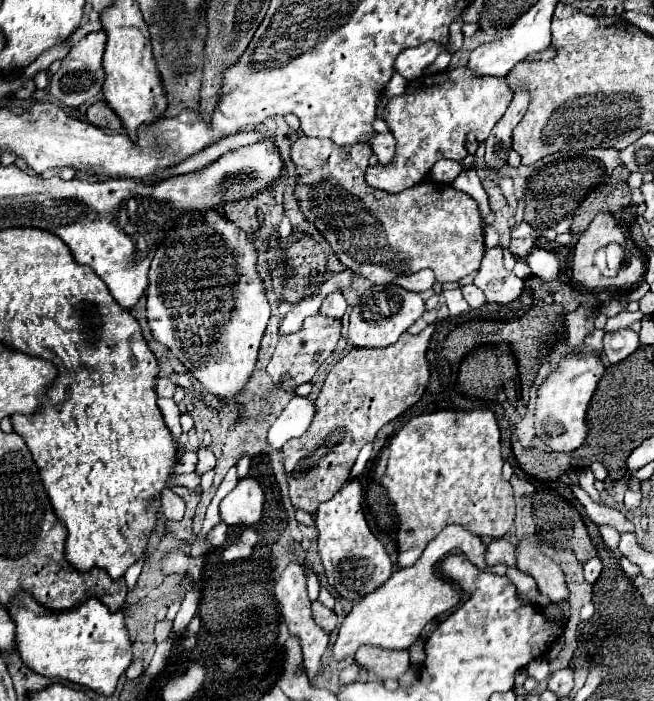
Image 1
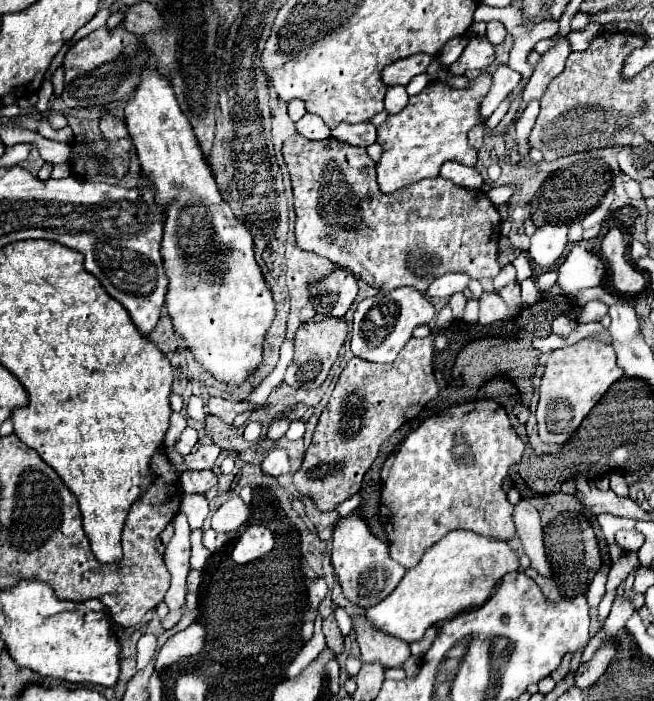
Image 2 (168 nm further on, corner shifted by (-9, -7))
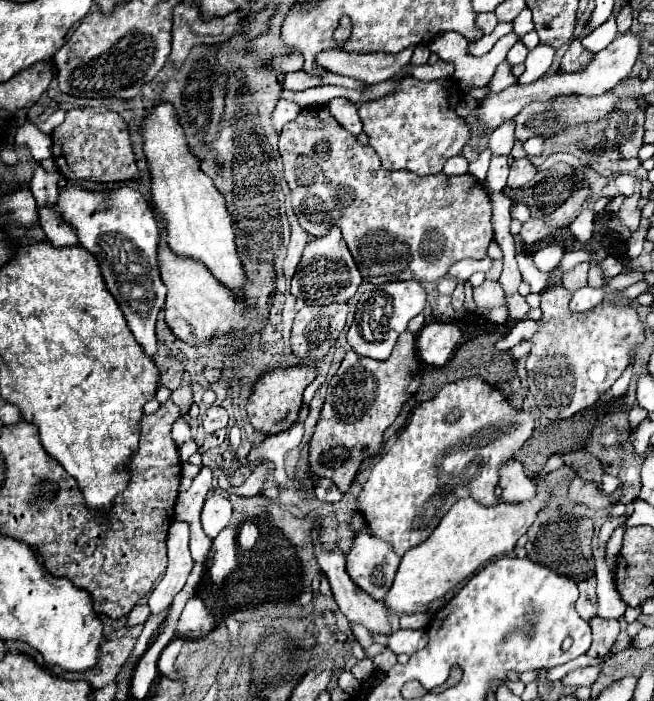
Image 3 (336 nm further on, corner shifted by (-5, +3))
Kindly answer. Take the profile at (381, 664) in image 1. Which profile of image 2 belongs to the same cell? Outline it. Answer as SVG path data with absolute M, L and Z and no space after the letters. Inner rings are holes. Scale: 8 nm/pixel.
M355 616L353 624L361 648L361 662L379 662L385 668L403 668L411 656L407 642L375 630L363 616Z

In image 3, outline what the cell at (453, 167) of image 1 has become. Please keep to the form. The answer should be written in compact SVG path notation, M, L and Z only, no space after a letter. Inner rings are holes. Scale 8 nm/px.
M455 156L455 158L449 158L445 162L443 172L449 174L449 176L459 176L459 174L465 174L467 172L467 166L469 166L469 162L463 156Z

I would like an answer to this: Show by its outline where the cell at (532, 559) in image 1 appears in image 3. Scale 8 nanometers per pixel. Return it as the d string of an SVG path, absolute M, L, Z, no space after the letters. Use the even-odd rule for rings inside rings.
M515 458L505 460L499 472L499 486L503 490L501 498L505 502L527 502L535 494L535 484L525 476L523 464Z

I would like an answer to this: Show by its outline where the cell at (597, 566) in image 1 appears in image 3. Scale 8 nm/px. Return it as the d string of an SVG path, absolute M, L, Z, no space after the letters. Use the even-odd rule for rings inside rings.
M595 578L587 580L585 584L579 584L579 598L575 602L575 610L583 620L591 620L597 616L597 596L595 596Z

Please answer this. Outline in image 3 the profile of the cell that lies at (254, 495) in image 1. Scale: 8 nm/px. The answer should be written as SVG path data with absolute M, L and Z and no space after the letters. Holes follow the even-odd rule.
M213 494L205 500L201 510L201 526L209 538L215 538L231 522L231 510L231 502L221 494Z

